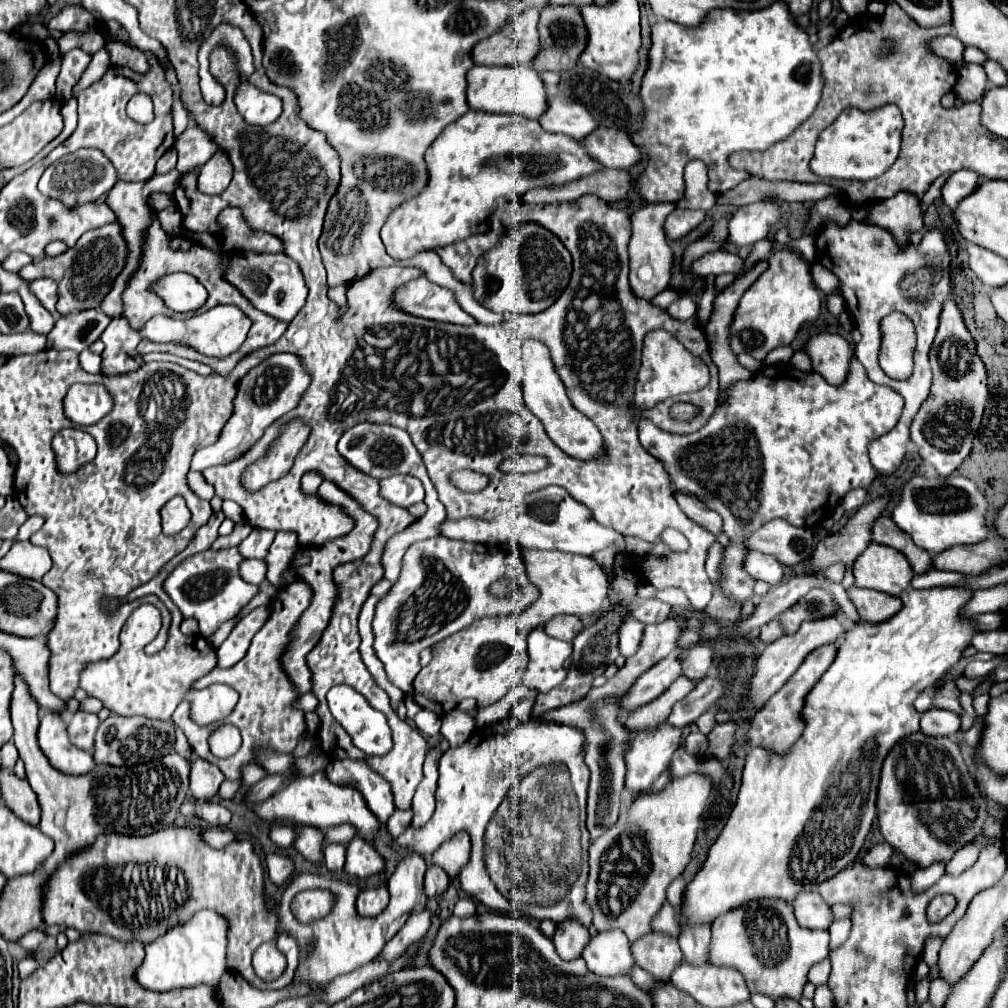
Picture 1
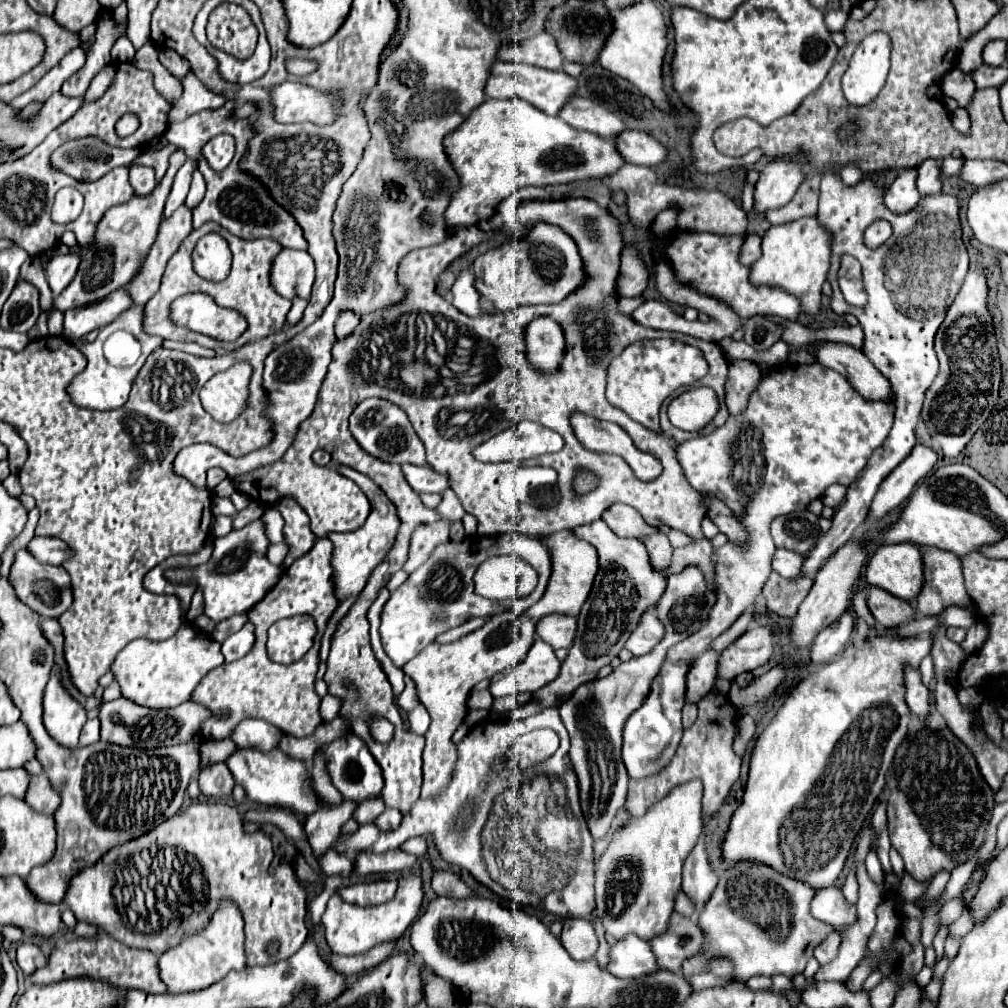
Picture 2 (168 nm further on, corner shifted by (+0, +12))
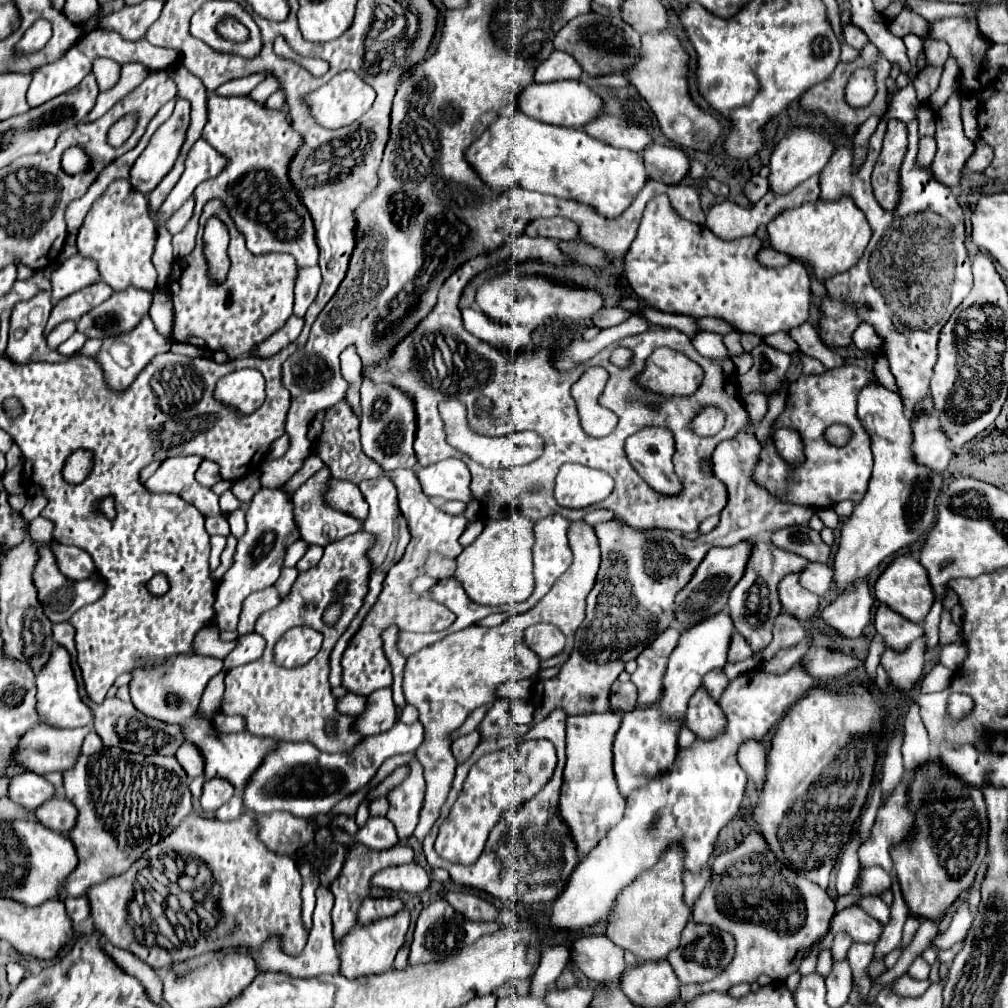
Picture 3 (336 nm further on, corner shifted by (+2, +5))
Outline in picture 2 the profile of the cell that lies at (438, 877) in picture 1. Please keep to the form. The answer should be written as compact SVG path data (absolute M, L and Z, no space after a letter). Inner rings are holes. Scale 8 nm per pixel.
M436 870L434 878L432 878L432 890L438 896L452 896L452 898L464 898L464 896L472 896L474 892L462 882L458 880L452 872L448 870Z

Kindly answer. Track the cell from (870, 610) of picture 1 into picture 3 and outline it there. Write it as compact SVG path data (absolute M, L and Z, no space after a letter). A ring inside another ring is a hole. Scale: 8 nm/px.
M886 605L878 607L874 617L874 627L876 633L884 639L884 643L898 653L902 653L914 639L924 635L922 625L912 625L912 621L904 621L904 617L894 613Z

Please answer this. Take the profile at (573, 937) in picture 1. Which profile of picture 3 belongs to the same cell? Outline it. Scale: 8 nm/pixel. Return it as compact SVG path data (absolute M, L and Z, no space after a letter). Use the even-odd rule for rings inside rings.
M602 935L580 937L572 947L570 959L588 979L602 985L618 983L626 969L624 951Z

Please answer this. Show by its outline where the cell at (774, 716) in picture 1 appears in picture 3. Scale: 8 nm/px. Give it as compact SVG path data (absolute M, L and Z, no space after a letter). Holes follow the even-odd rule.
M856 579L844 595L834 599L824 611L822 619L846 637L858 637L870 621L874 595L868 579Z

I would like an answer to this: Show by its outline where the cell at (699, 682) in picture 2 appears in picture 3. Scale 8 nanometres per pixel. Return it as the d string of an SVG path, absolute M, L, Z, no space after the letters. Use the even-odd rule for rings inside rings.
M698 689L690 699L686 711L686 727L702 741L718 737L726 729L724 711L704 693L704 689Z

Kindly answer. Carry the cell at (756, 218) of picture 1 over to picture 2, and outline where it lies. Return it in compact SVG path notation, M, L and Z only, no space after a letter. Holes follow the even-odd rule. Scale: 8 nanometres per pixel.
M774 160L770 162L756 182L754 212L764 214L786 206L802 184L802 162L800 160Z

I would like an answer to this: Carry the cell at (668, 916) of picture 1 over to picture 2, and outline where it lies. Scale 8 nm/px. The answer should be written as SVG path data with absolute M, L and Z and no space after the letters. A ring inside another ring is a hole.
M682 892L676 896L674 910L676 910L678 914L682 914L682 916L694 916L694 914L696 914L694 906L690 906L690 900L688 900L688 898L686 898Z

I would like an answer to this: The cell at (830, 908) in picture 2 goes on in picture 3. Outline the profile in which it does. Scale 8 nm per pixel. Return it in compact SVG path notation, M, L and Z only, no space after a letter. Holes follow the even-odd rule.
M846 907L838 915L832 917L830 931L848 931L858 943L876 943L884 931L884 925L870 917L862 907Z

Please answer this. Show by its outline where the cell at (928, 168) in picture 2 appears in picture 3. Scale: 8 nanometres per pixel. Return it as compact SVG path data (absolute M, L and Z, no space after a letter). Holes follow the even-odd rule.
M956 93L938 111L936 143L938 143L938 151L932 161L932 169L936 169L936 177L940 177L940 181L944 181L944 185L948 187L960 185L962 169L968 157L974 153L974 143L964 137L960 99Z

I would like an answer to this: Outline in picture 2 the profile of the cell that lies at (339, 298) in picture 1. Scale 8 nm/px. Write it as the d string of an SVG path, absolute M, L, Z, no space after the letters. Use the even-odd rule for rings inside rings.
M340 310L338 318L336 318L336 326L334 326L336 336L344 338L346 334L352 334L352 330L358 326L358 322L360 322L360 316L356 312L352 312L352 310Z

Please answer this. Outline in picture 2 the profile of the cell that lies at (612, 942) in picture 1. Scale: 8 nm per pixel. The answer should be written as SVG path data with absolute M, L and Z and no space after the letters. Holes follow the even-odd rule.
M634 934L610 944L610 960L606 970L616 978L640 978L658 970L650 944Z

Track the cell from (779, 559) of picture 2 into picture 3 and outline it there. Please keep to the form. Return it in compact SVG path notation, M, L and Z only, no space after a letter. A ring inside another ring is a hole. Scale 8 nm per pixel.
M810 563L808 569L804 569L800 573L800 585L804 585L812 593L824 597L832 589L832 577L834 577L834 571L828 565Z

